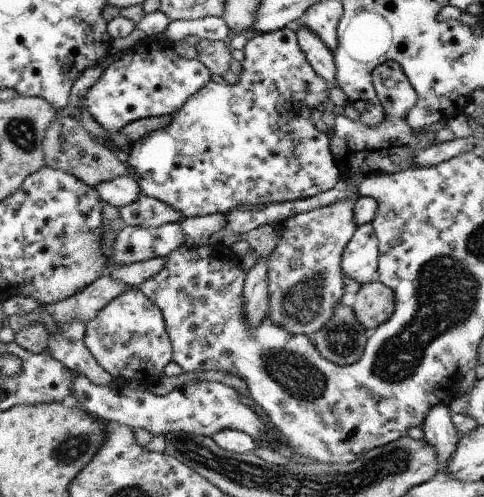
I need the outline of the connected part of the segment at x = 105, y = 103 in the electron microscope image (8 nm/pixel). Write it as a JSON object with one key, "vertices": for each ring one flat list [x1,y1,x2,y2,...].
{"vertices":[[147,36,137,42,133,47,124,50,123,56,108,66,99,80,89,88,85,96,83,106,87,108,92,118,96,120,108,132,106,141,120,155,127,155,131,144,121,133,126,124,142,117,158,116,159,114,171,113,180,110,193,94,196,94,203,86,211,81,211,72,198,59,185,59,173,50,174,42,158,39,157,36]]}

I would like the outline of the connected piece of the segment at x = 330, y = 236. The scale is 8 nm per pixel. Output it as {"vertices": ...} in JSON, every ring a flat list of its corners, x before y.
{"vertices":[[346,199,333,205,322,207,307,213,297,214,293,217,287,218,282,223,281,238,278,241,278,246,269,254,267,258,268,265,268,292,269,292,269,309,267,310,268,316,271,321,275,322,275,325,280,325,284,330,287,330,291,335,293,334,305,334,306,336,312,336,321,326,326,324,326,321,332,316,333,308,341,303,341,298,344,295,344,282,342,281,345,276,341,267,341,256,344,252,348,241,352,238,352,235,356,232,358,226,354,222,353,208,357,199]]}

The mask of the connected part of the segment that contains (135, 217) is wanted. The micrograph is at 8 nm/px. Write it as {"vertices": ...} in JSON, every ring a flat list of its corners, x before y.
{"vertices":[[146,195,132,204,120,208,122,220,127,225,159,227,163,224,178,223,184,220,179,210,167,205,163,200]]}

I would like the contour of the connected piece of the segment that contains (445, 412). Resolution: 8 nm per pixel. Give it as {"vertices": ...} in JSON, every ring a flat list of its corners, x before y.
{"vertices":[[438,403,426,413,421,424,425,440,436,449,440,477,443,477,441,466,448,462,460,440,460,434,454,426,451,414,452,410,448,405]]}

